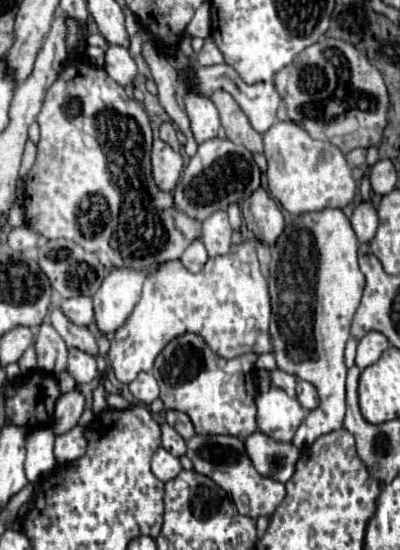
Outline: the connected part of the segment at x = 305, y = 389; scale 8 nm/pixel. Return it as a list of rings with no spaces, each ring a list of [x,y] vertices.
[[[298,381],[296,385],[296,395],[298,395],[298,401],[302,403],[304,409],[316,409],[316,405],[320,405],[320,397],[316,393],[316,387],[312,383],[306,383],[306,381]]]

